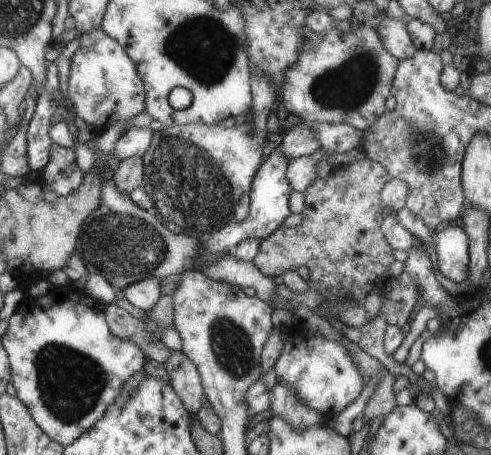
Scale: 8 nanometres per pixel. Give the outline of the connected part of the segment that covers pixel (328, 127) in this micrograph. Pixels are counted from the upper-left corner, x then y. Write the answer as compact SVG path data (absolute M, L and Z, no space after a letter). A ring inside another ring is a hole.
M316 123L317 140L320 146L331 153L344 153L359 149L362 131L345 123Z

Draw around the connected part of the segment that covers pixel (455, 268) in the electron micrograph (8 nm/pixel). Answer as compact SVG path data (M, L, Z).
M442 225L433 232L435 268L453 282L466 280L468 275L468 236L461 226Z

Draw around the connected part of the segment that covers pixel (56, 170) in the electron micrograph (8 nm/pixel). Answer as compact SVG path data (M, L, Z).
M51 144L50 155L44 166L41 180L58 195L68 195L73 192L81 182L81 172L75 158L73 158L73 147L62 147Z

